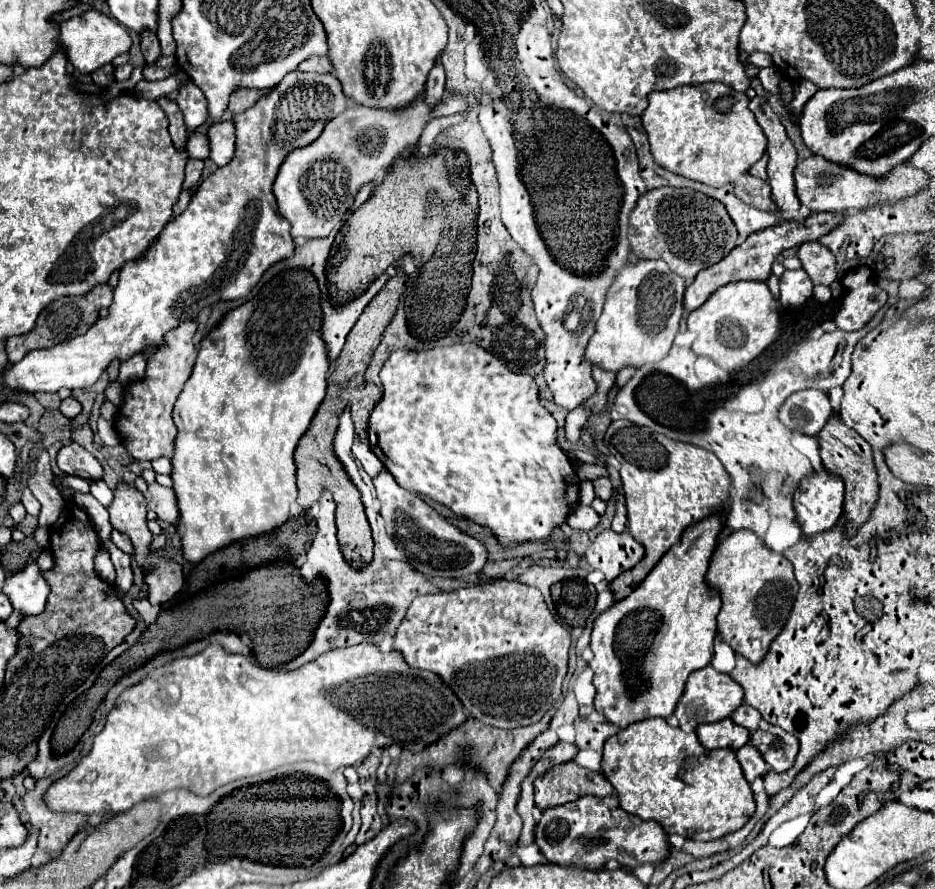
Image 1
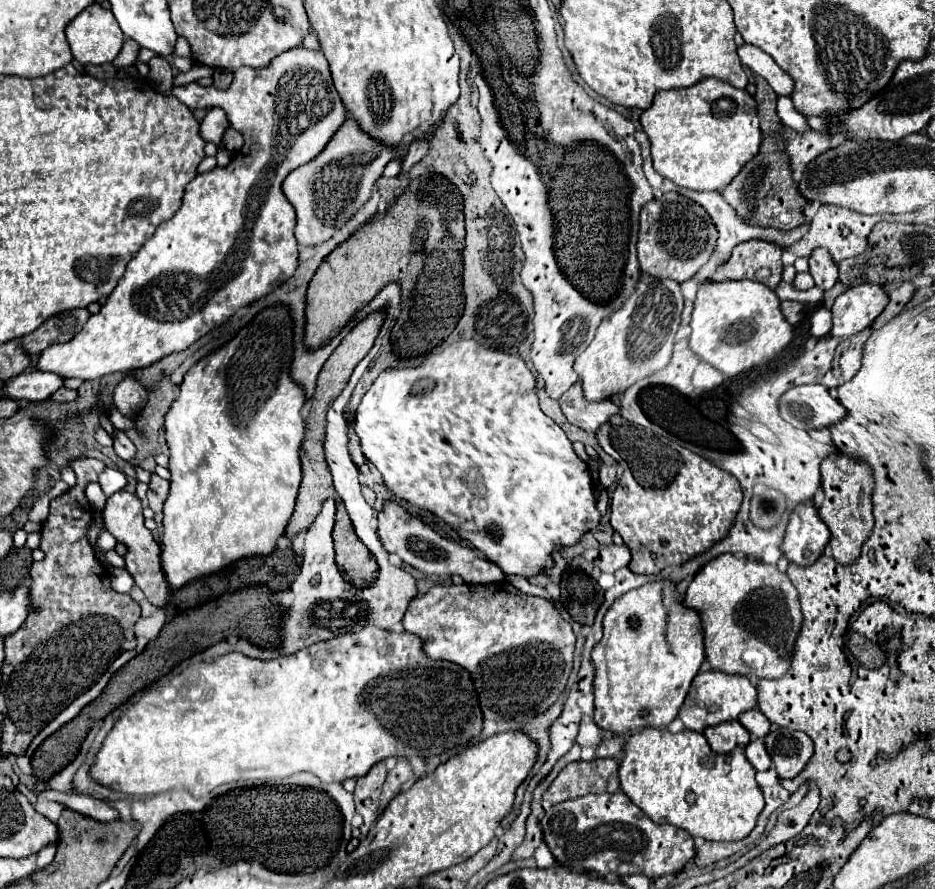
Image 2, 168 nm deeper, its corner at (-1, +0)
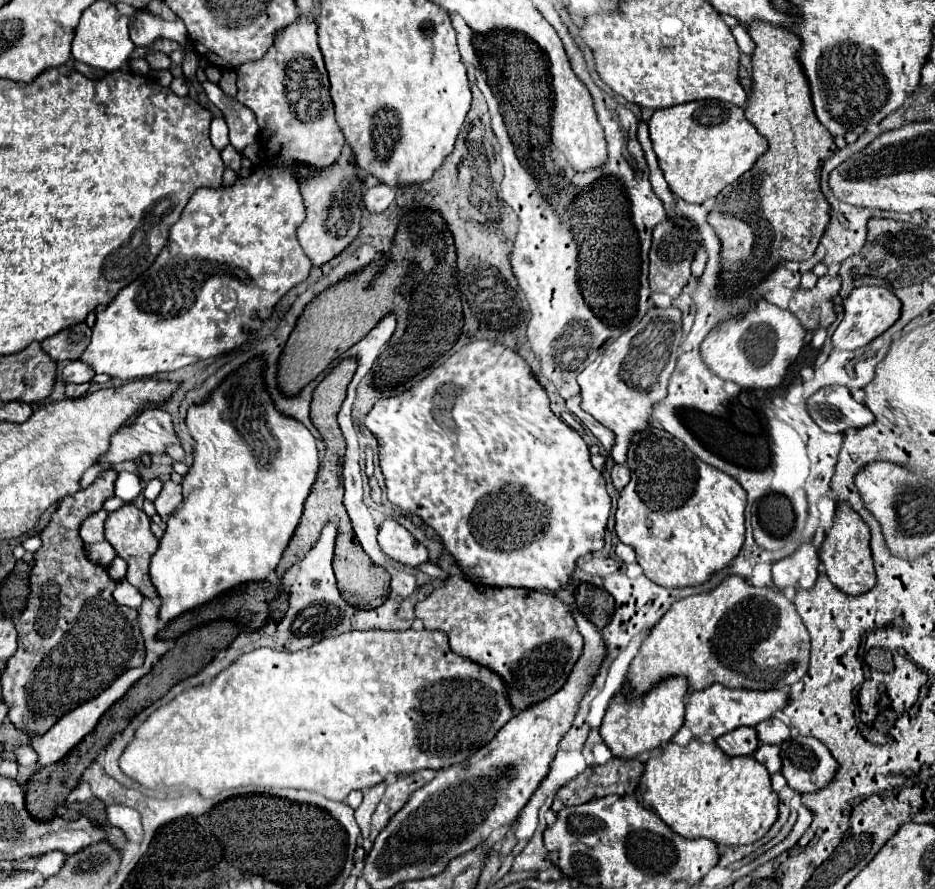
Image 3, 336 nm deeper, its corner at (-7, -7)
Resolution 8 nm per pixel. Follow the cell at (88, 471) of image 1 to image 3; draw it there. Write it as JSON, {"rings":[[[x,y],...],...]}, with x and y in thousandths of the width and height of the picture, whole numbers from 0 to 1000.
{"rings":[[[110,530],[93,550],[72,557],[61,575],[55,579],[55,586],[44,597],[46,613],[37,622],[37,638],[33,642],[33,667],[29,683],[18,699],[18,721],[20,728],[16,737],[7,744],[5,759],[1,762],[3,786],[10,795],[12,813],[33,829],[50,825],[72,800],[89,793],[97,784],[112,777],[136,750],[149,750],[155,744],[155,726],[147,701],[147,685],[127,681],[121,674],[123,654],[119,654],[112,638],[99,633],[91,622],[91,611],[84,604],[84,591],[91,582],[99,579],[110,570],[110,561],[121,557],[121,543],[125,530]]]}

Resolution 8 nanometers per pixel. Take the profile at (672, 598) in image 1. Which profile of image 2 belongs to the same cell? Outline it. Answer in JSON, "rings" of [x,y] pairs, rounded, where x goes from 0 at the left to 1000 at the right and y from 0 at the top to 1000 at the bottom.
{"rings":[[[696,655],[686,661],[679,661],[664,673],[647,691],[645,704],[647,713],[643,722],[634,729],[632,738],[639,751],[636,758],[636,814],[651,826],[671,826],[692,817],[716,817],[726,803],[726,796],[737,778],[739,765],[748,756],[748,749],[754,742],[752,715],[750,715],[750,695],[743,686],[737,686],[722,675],[720,655]]]}

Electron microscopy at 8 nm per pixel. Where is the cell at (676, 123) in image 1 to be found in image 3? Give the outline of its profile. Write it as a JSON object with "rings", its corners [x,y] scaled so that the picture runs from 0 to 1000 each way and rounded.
{"rings":[[[769,111],[739,114],[705,123],[694,134],[694,154],[716,213],[735,228],[767,222],[773,210],[790,201],[820,170],[816,156],[795,123]]]}

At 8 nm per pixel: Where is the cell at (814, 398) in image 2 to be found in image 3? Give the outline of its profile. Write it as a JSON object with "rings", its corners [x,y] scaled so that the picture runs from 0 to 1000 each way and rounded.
{"rings":[[[880,435],[863,449],[863,462],[872,478],[884,487],[899,487],[908,480],[934,476],[932,462],[910,449],[906,435]]]}

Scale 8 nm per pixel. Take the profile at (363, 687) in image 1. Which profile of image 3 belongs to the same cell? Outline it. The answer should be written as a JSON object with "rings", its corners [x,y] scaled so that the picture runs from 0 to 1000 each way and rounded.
{"rings":[[[395,708],[395,710],[373,710],[354,719],[343,719],[330,730],[322,730],[318,735],[301,735],[292,730],[275,730],[268,735],[258,737],[249,744],[243,753],[239,753],[226,768],[209,771],[189,782],[185,789],[166,798],[144,822],[140,836],[134,840],[127,863],[129,867],[144,876],[149,883],[172,890],[172,892],[191,892],[206,888],[215,892],[215,897],[226,899],[241,888],[262,885],[262,883],[286,883],[286,885],[313,885],[313,888],[328,888],[343,892],[358,901],[369,901],[371,894],[380,888],[395,888],[412,879],[414,872],[431,872],[444,870],[450,865],[476,865],[489,858],[499,856],[508,845],[525,834],[525,829],[549,807],[547,795],[542,795],[542,780],[538,766],[532,759],[525,759],[519,750],[504,746],[487,737],[480,730],[478,717],[472,710],[410,710],[410,708]]]}

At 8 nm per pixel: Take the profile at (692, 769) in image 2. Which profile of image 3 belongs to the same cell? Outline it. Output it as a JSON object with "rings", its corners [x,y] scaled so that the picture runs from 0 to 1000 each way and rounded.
{"rings":[[[739,831],[735,838],[724,838],[724,836],[716,836],[707,843],[705,849],[696,849],[690,858],[690,865],[688,865],[688,872],[683,874],[683,881],[681,881],[681,888],[679,888],[679,894],[681,894],[681,901],[688,906],[688,908],[694,908],[698,910],[707,921],[709,926],[722,935],[724,939],[728,942],[756,942],[758,946],[767,948],[767,951],[801,951],[801,948],[807,948],[810,944],[814,944],[822,933],[825,928],[831,924],[831,892],[825,888],[825,879],[822,879],[822,870],[820,865],[807,856],[805,852],[778,852],[765,836],[756,836],[752,831]]]}

